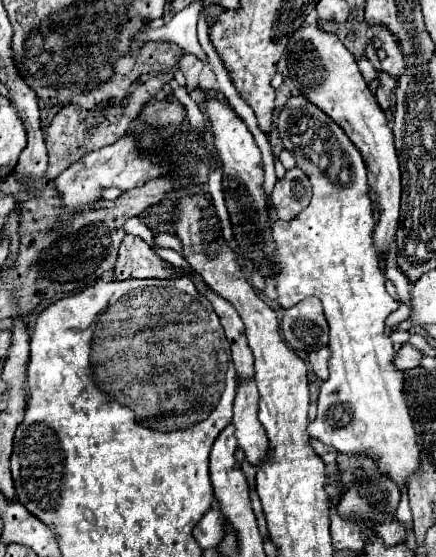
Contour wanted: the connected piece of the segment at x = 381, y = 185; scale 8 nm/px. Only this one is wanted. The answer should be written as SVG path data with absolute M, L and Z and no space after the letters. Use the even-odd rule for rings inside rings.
M316 21L310 25L302 25L294 35L292 43L286 47L286 63L288 77L298 93L308 97L314 105L330 115L352 143L360 149L364 163L368 167L368 183L370 183L370 199L376 203L380 211L378 225L374 229L374 247L382 259L388 257L390 245L396 237L398 215L400 215L400 165L394 149L392 129L388 125L386 113L376 103L376 97L370 93L354 55L336 39L336 35L324 31Z

